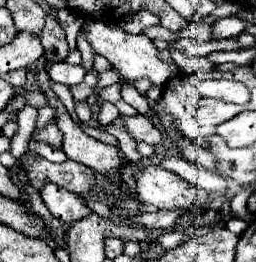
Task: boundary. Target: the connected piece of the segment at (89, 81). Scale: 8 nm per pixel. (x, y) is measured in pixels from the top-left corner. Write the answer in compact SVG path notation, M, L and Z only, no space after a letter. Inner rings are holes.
M91 70L91 72L87 72L87 76L83 78L81 84L69 88L71 94L73 94L73 102L75 102L75 104L83 102L83 100L89 96L89 90L93 90L93 82L97 82L97 72Z

